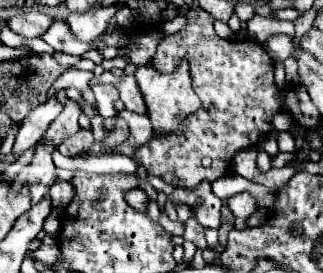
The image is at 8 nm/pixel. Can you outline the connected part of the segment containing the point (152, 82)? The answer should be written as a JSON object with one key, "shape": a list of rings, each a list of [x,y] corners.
{"shape":[[[180,61],[178,67],[174,69],[174,73],[160,73],[152,65],[140,65],[138,71],[136,71],[136,81],[138,81],[140,89],[142,89],[154,133],[164,135],[164,133],[170,133],[172,129],[178,129],[182,119],[186,115],[198,111],[198,107],[200,107],[200,99],[196,97],[196,93],[192,89],[188,61]]]}

